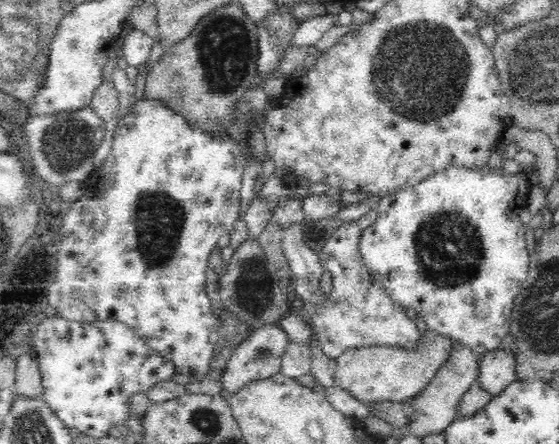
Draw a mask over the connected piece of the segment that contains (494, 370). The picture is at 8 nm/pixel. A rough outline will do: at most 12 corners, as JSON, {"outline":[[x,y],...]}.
{"outline":[[512,353],[480,356],[476,382],[496,396],[516,380]]}

